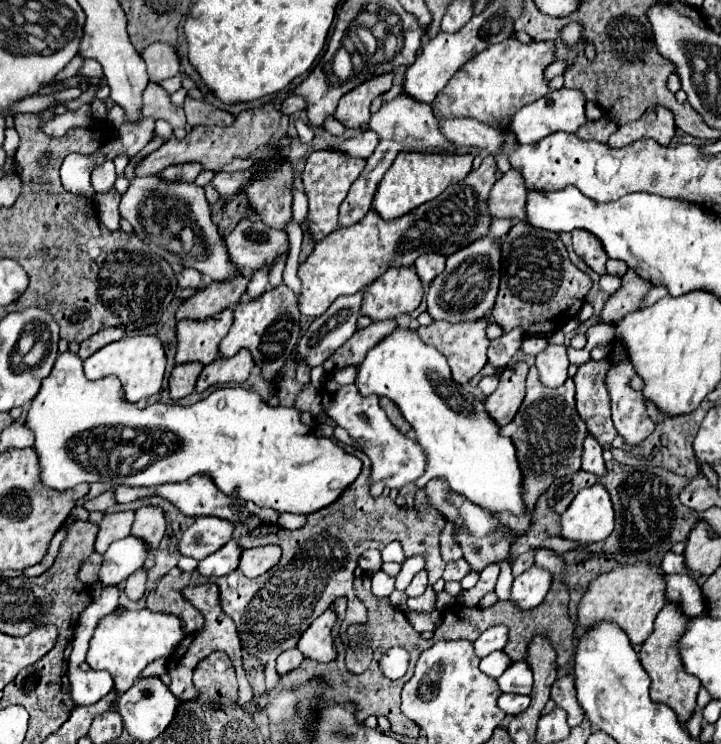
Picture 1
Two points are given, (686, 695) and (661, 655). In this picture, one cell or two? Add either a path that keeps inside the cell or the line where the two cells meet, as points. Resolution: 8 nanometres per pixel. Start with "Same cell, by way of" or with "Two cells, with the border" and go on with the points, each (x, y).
Same cell, by way of (664, 674)

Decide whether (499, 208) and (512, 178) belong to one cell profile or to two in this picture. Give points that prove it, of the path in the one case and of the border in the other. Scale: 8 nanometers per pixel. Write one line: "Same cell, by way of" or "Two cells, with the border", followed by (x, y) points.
Same cell, by way of (499, 193)

